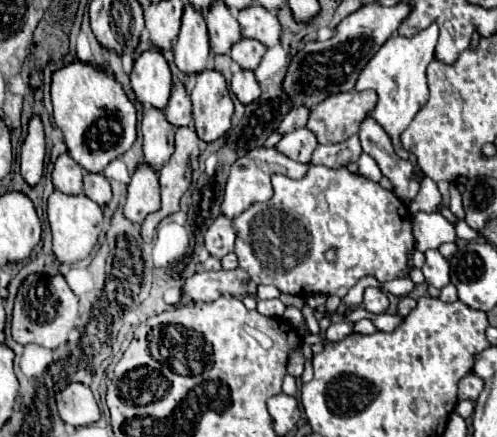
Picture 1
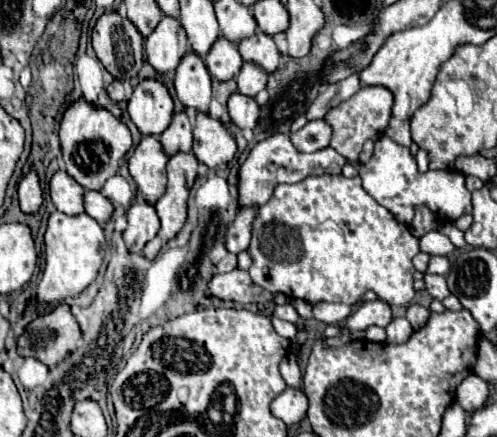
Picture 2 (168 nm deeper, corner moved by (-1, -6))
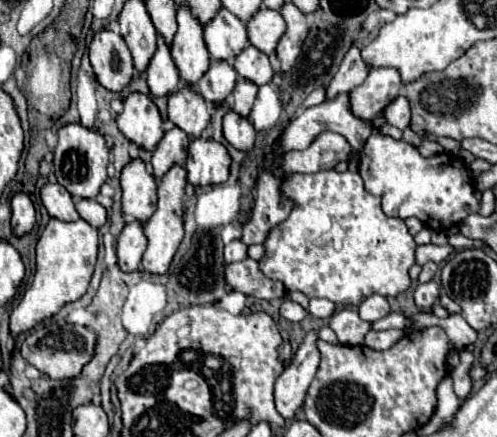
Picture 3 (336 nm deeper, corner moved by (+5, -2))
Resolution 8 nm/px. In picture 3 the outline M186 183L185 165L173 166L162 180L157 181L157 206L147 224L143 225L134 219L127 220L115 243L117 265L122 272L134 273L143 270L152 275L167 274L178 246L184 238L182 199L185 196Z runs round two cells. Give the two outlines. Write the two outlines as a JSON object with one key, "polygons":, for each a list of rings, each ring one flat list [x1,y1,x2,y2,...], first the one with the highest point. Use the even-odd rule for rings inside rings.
{"polygons":[[[185,165,173,166,170,171,157,181,157,206,154,214,144,225,144,234,147,238,147,248,141,260,141,270,152,275,165,275,170,263,184,238,184,225,182,219,182,199,186,190,187,172]],[[134,219,127,220,115,246,117,265,122,272,134,273,141,270,141,260,147,248,144,225]]]}

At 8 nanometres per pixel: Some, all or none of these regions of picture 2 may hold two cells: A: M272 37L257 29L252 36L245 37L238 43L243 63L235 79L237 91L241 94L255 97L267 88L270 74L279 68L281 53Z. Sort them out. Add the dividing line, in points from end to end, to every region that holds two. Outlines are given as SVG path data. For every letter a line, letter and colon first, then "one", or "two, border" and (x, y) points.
A: two, border (243, 61), (251, 60), (257, 63), (269, 75)

